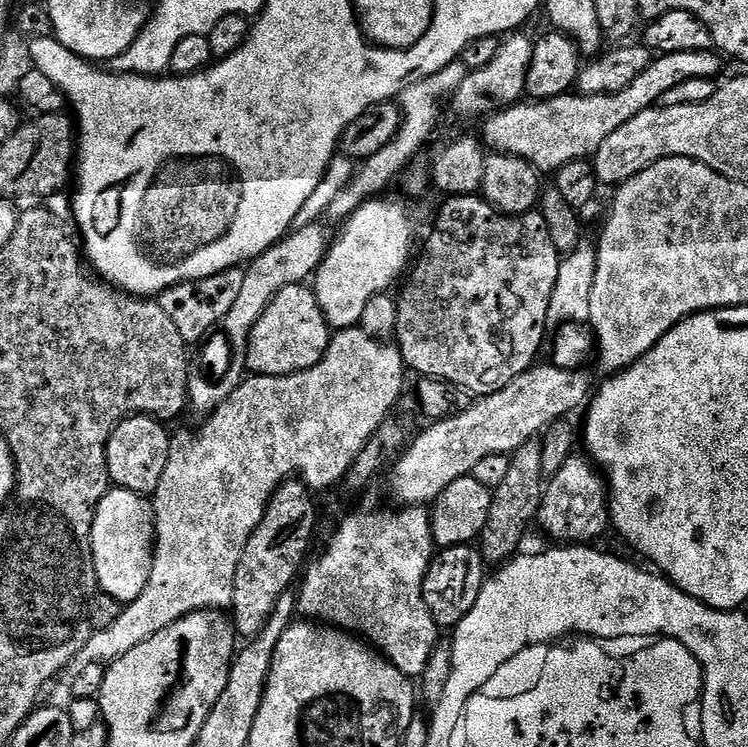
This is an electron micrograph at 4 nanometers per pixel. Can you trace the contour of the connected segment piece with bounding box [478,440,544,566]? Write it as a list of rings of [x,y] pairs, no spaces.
[[[531,440],[522,445],[509,457],[510,469],[506,472],[502,485],[493,489],[490,508],[490,518],[487,526],[483,528],[479,538],[478,547],[485,565],[503,565],[518,551],[518,546],[526,528],[535,521],[537,510],[540,508],[542,495],[543,474],[541,470],[541,448],[537,441]]]

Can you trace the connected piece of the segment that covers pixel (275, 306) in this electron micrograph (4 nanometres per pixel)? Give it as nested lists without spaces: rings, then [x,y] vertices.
[[[307,283],[286,286],[266,306],[248,336],[247,371],[258,376],[301,372],[323,359],[329,339],[330,325],[316,302],[315,291]]]

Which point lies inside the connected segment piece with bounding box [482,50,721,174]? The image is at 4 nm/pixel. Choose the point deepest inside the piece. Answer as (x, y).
(550, 134)

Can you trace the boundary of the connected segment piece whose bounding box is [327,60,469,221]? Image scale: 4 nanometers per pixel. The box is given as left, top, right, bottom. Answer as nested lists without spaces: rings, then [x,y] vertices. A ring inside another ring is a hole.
[[[455,60],[438,71],[437,74],[432,74],[430,78],[420,79],[400,92],[398,106],[401,110],[401,124],[398,134],[378,154],[374,154],[370,159],[363,161],[347,189],[337,195],[327,210],[329,217],[332,216],[336,220],[341,219],[340,221],[346,220],[363,203],[385,193],[382,191],[393,182],[399,173],[400,176],[408,168],[406,166],[437,128],[440,120],[440,108],[435,100],[451,99],[455,95],[458,86],[468,77],[468,74],[469,71],[464,62]]]

